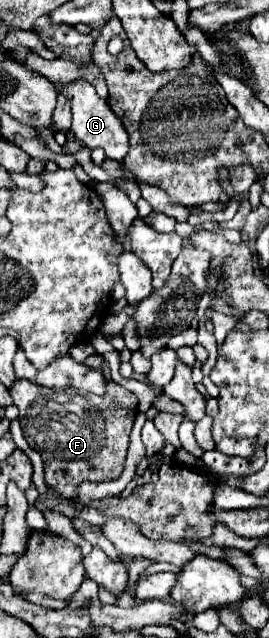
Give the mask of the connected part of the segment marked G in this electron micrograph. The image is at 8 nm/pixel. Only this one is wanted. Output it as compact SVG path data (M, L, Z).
M80 78L76 82L56 86L56 90L64 90L64 94L68 94L68 98L72 102L72 128L74 128L76 140L80 140L84 146L90 149L100 147L105 151L107 158L122 162L130 148L129 136L124 130L122 120L110 110L108 102L98 98L94 86Z

